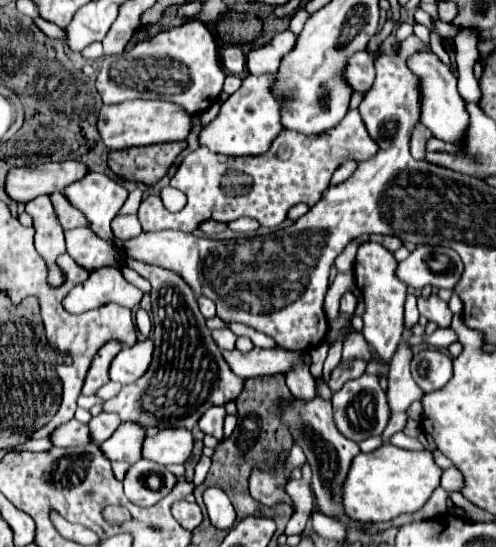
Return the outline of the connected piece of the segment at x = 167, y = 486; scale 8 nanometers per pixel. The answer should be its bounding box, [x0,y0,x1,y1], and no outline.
[122,458,176,508]

